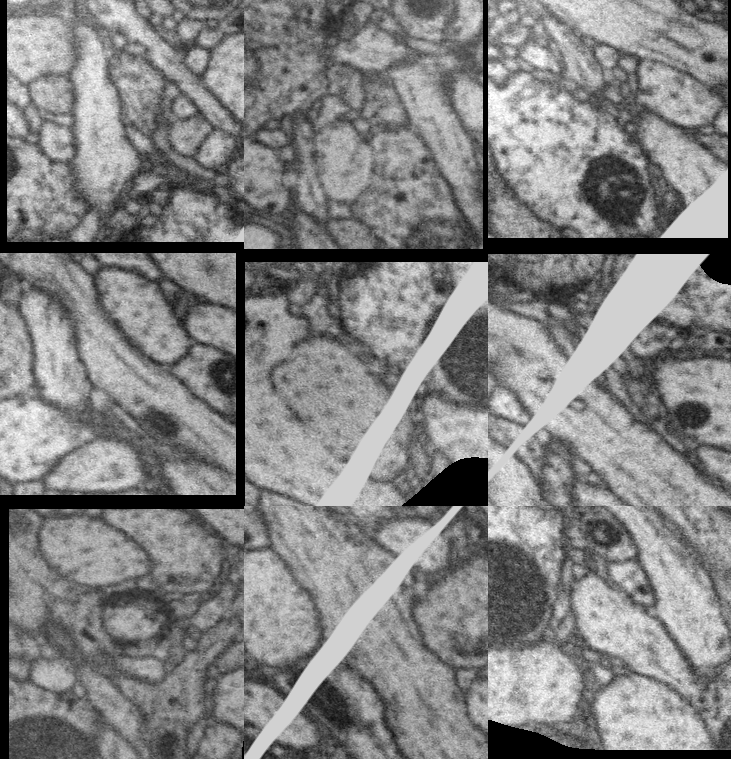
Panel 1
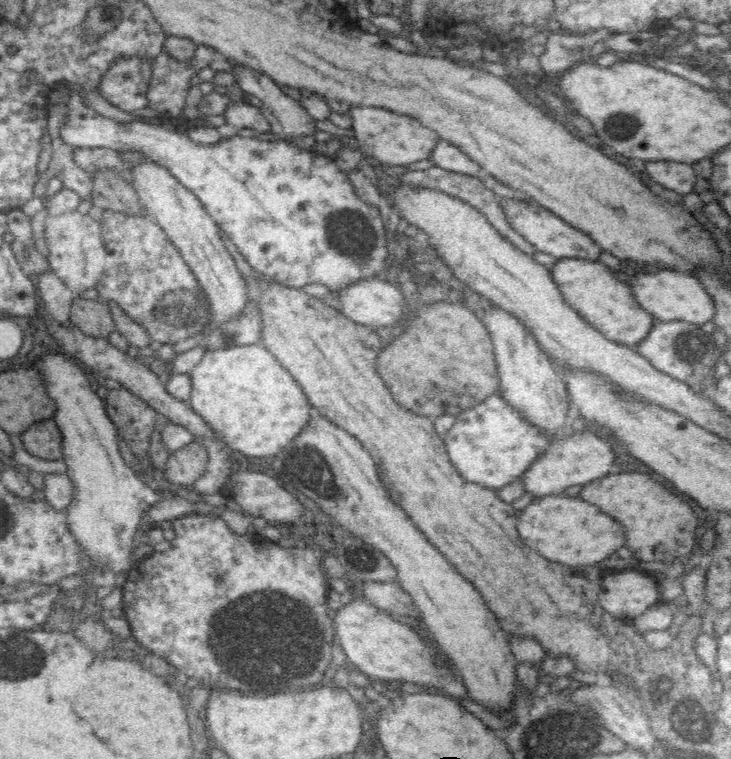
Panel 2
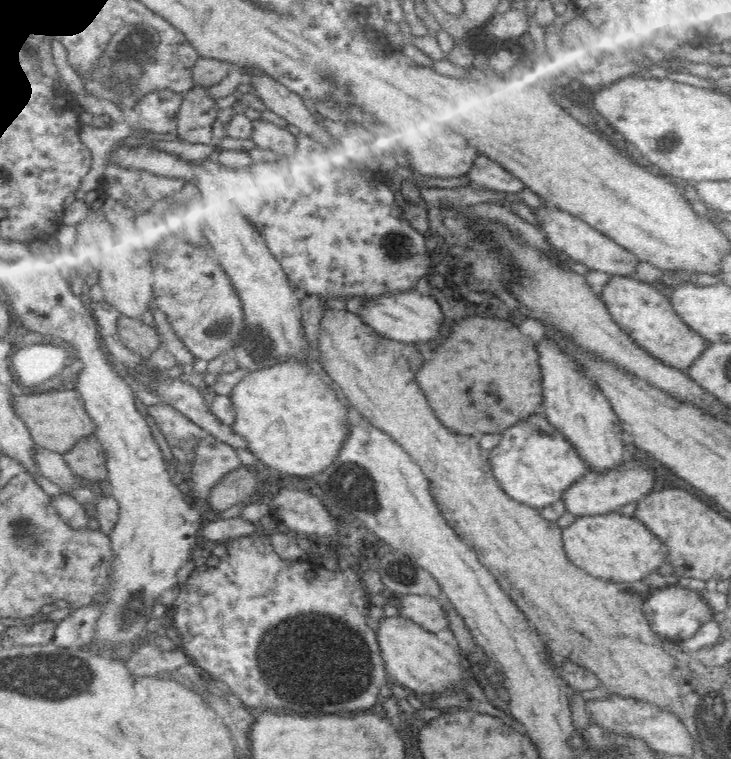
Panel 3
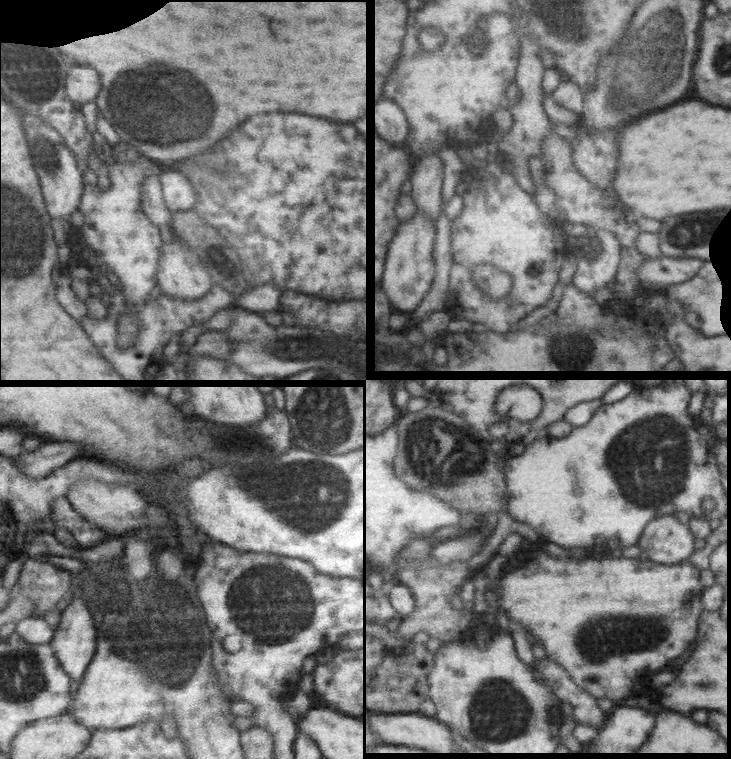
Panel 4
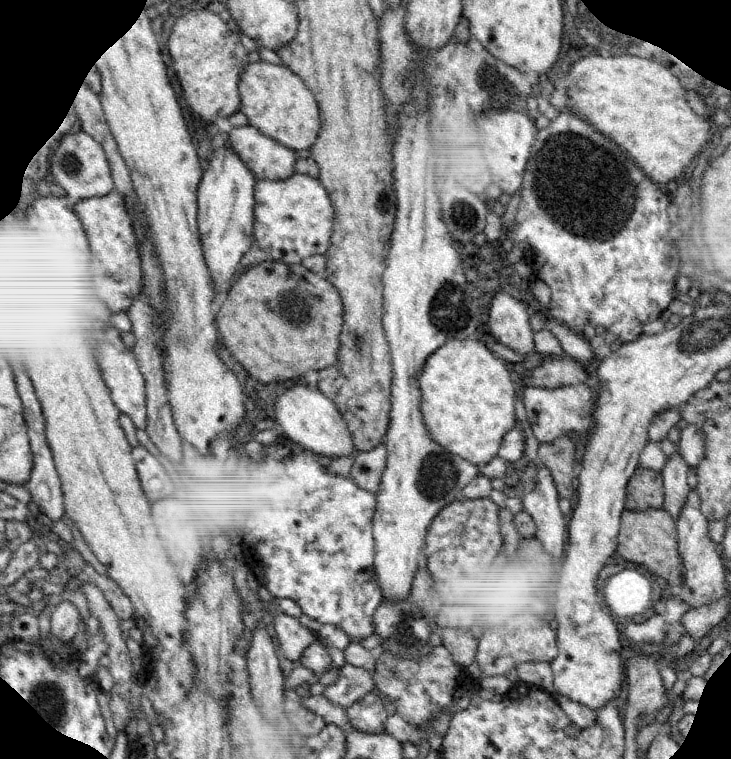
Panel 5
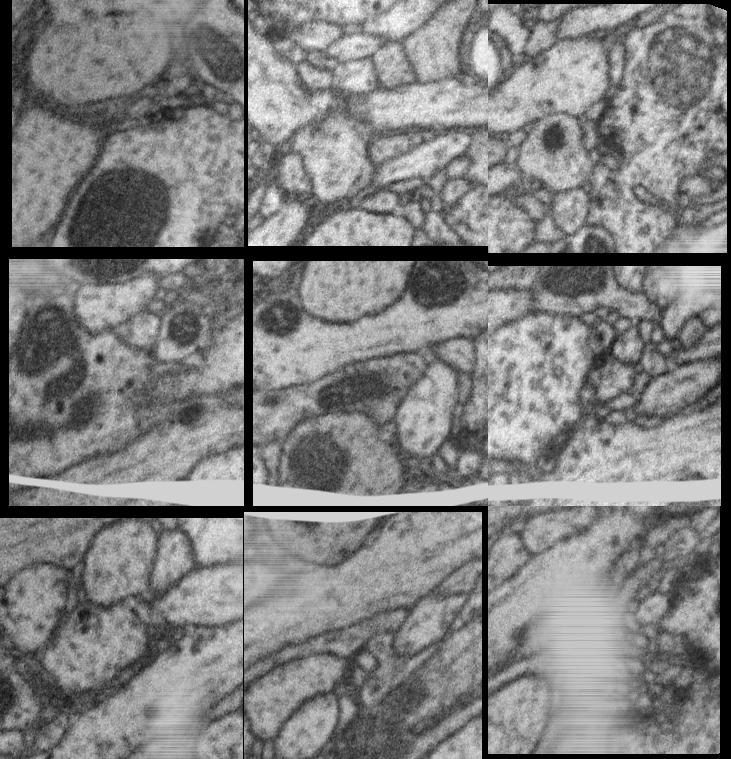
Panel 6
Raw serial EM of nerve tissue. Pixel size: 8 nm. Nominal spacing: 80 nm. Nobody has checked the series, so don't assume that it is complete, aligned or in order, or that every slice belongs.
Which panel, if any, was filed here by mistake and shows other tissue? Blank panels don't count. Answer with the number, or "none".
4

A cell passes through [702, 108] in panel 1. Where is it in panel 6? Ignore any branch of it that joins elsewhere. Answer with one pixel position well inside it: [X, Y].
[542, 531]

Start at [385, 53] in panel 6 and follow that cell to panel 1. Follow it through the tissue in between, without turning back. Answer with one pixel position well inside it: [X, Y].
[53, 94]

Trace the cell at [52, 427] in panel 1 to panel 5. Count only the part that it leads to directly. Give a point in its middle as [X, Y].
[293, 218]

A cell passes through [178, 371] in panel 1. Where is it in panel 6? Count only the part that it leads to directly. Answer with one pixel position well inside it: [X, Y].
[227, 744]

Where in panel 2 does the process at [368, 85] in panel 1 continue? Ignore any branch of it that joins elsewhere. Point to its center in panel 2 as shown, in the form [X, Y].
[109, 191]

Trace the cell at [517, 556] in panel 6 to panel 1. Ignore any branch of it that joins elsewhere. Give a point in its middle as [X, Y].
[505, 403]

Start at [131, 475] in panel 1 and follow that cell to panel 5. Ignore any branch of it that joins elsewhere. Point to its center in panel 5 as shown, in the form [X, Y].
[267, 158]

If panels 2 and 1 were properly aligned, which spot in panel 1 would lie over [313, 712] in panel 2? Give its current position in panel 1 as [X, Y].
[528, 675]

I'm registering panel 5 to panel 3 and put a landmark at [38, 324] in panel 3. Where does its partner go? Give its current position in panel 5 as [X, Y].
[601, 623]

